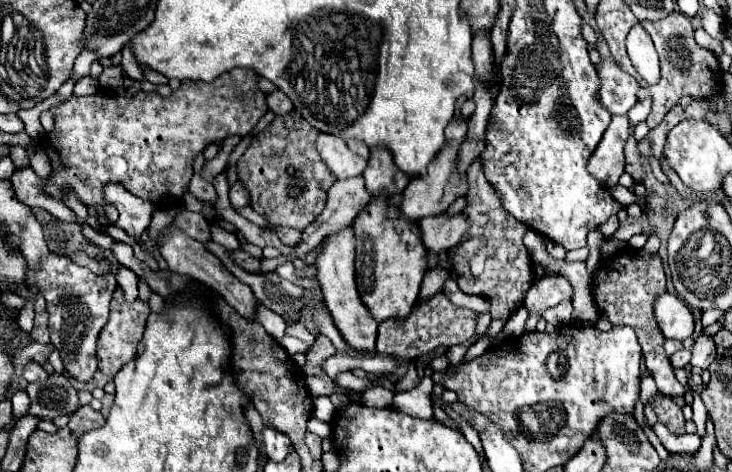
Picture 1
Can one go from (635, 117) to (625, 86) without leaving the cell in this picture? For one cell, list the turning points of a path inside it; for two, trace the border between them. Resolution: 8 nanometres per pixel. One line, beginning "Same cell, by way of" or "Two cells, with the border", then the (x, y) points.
Two cells, with the border (627, 116), (627, 114), (630, 112), (630, 109), (633, 109), (634, 105), (638, 102), (637, 92), (639, 86)

